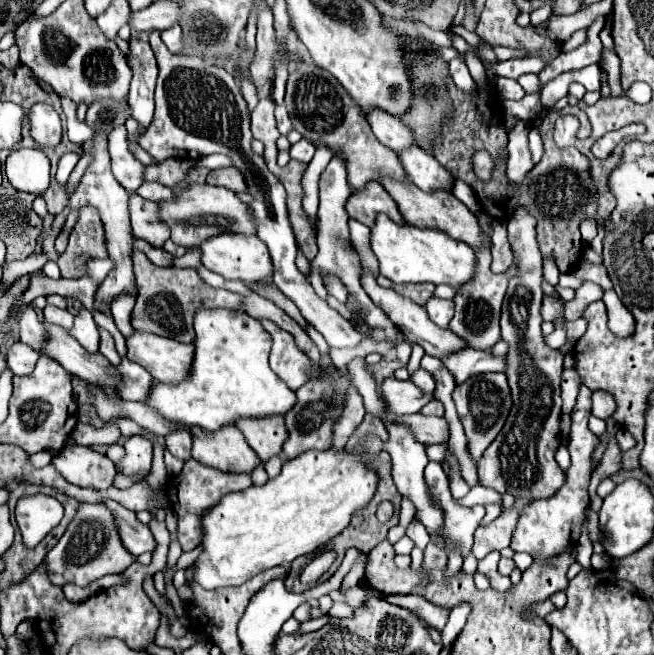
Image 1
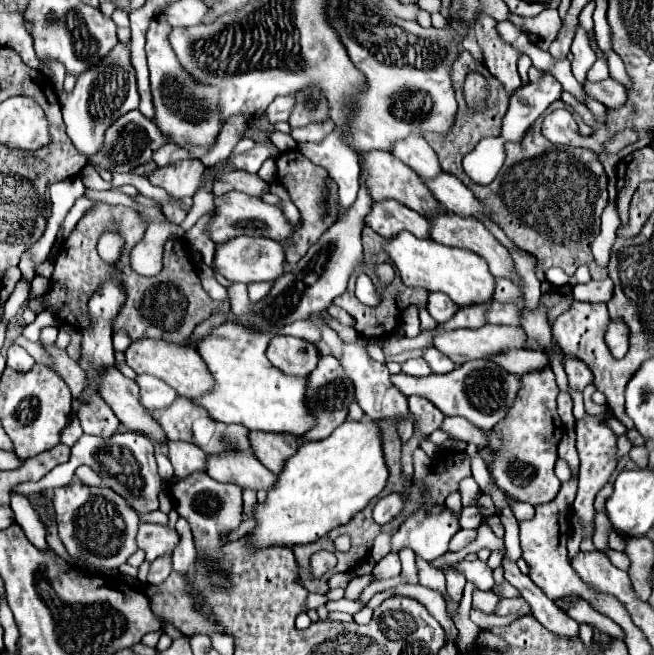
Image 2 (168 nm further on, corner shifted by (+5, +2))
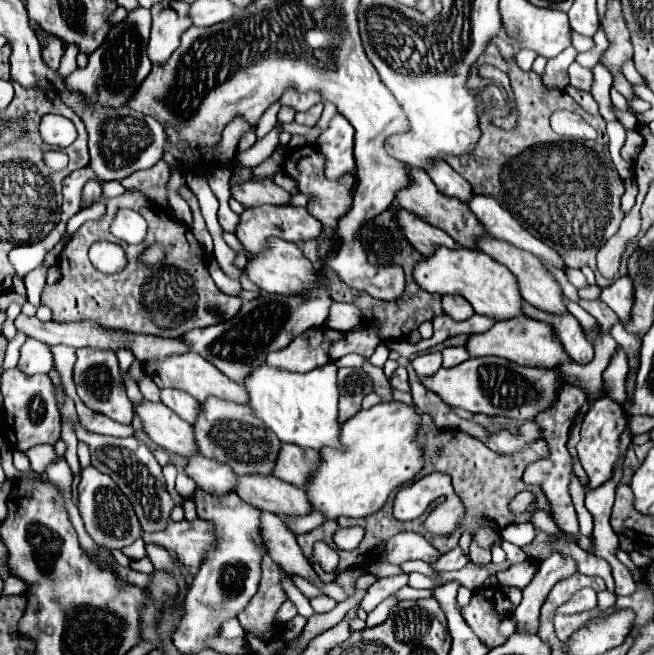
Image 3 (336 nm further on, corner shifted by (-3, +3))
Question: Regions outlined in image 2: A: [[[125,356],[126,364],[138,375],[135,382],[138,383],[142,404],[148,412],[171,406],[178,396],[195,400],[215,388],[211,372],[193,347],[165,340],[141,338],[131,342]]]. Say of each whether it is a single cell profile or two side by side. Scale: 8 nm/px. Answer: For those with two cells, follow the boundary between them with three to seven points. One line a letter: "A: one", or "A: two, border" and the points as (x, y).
A: two, border (138, 375), (140, 373), (153, 375), (167, 383), (178, 395)

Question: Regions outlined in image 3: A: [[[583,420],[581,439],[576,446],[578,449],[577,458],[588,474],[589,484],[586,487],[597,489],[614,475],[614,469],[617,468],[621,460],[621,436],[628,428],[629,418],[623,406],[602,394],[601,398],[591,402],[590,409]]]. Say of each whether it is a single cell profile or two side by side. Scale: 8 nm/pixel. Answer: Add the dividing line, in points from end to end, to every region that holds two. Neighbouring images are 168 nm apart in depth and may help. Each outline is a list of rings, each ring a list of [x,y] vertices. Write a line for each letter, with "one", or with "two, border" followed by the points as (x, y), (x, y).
A: one

